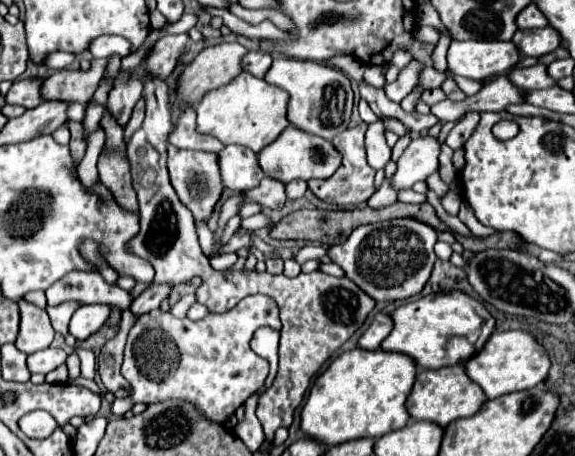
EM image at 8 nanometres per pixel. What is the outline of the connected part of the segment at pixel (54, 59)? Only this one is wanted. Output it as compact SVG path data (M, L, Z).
M57 51L50 54L46 59L46 66L53 69L65 69L70 68L74 61L74 55Z

